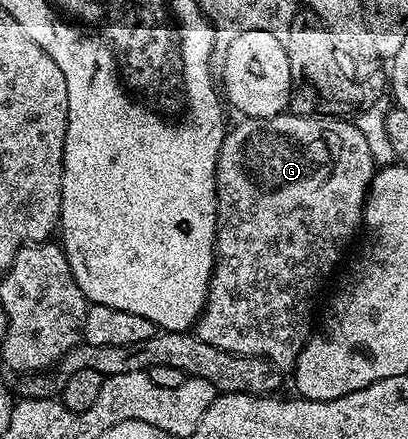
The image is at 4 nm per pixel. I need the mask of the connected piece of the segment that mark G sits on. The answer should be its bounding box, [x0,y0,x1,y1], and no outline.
[195,111,373,371]

